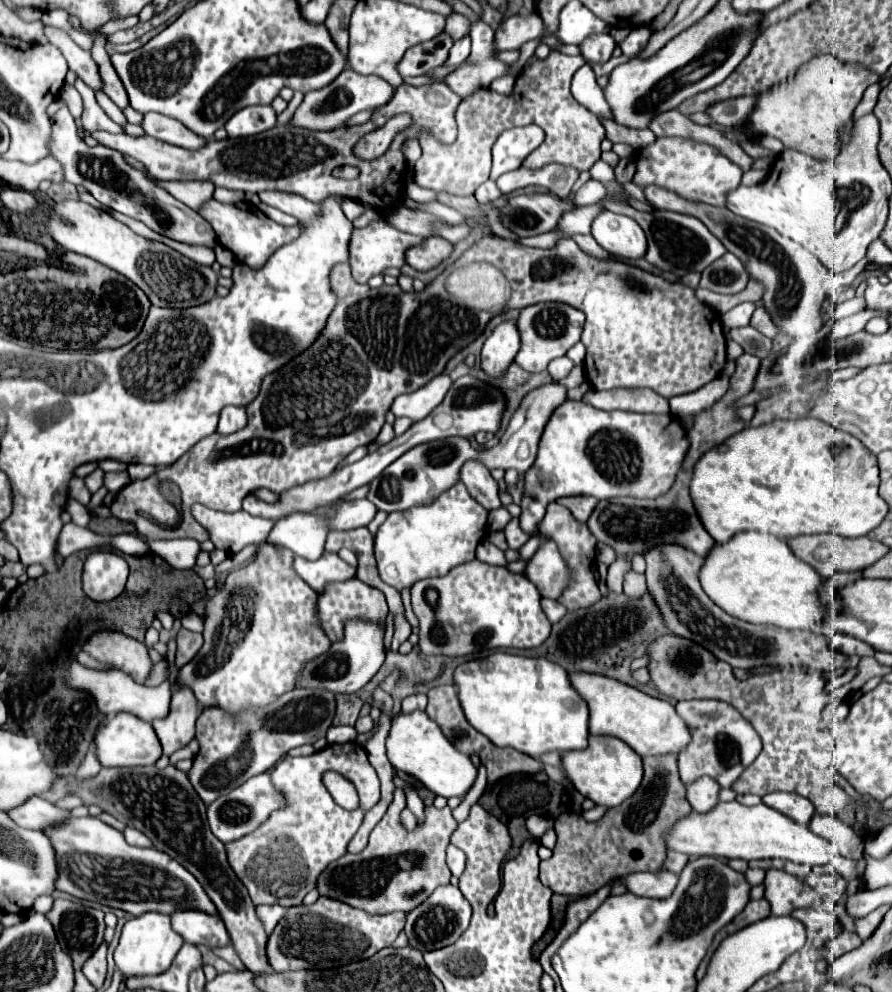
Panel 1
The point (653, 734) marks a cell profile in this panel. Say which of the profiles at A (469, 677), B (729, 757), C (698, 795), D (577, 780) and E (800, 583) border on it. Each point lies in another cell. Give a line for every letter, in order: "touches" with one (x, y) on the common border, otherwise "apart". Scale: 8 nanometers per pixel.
A: touches (584, 701)
B: touches (686, 725)
C: apart
D: touches (621, 741)
E: apart

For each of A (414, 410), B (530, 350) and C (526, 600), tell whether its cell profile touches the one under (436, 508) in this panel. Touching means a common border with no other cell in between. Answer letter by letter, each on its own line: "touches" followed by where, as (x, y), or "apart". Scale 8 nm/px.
A: apart
B: apart
C: touches (443, 575)

